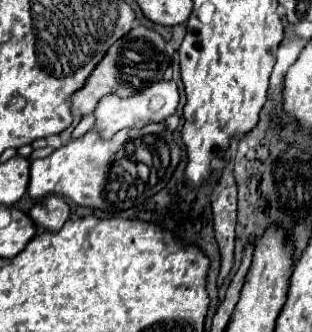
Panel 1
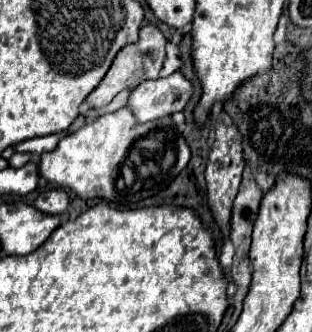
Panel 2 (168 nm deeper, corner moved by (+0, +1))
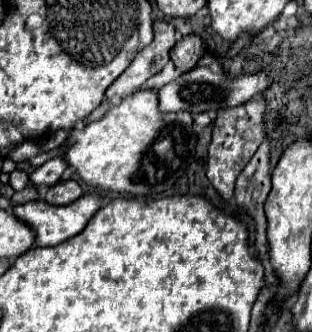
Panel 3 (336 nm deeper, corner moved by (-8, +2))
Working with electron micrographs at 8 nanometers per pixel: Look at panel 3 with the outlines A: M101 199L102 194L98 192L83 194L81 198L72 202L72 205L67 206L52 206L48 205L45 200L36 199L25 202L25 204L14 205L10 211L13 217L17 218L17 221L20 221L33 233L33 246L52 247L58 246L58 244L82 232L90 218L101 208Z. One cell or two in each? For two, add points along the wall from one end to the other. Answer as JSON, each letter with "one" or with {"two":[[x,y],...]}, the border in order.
{"A":"one"}

